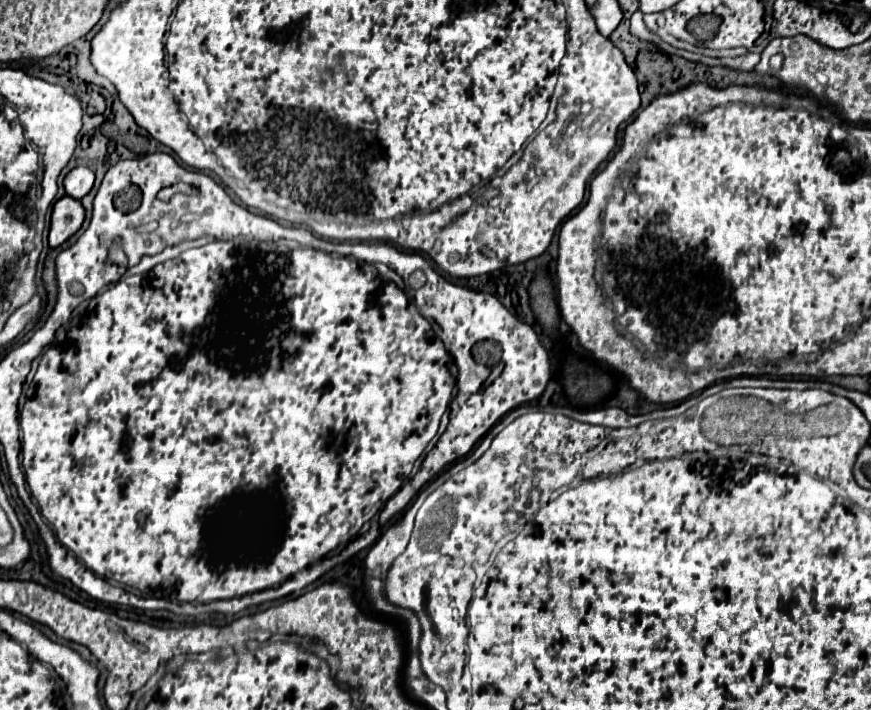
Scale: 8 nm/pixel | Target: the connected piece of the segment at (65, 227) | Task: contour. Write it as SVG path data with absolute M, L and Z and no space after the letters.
M64 196L54 204L52 218L50 218L50 232L48 232L48 244L50 248L58 248L64 244L72 234L80 230L84 222L84 208L78 200Z

